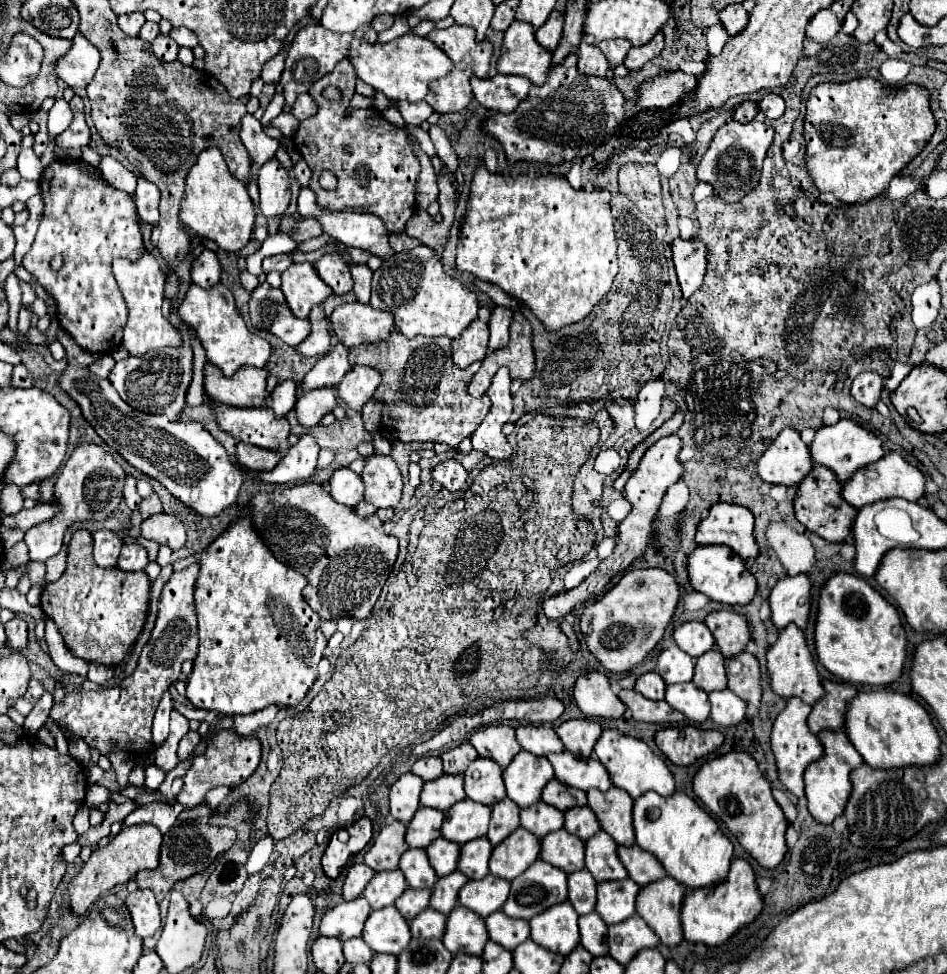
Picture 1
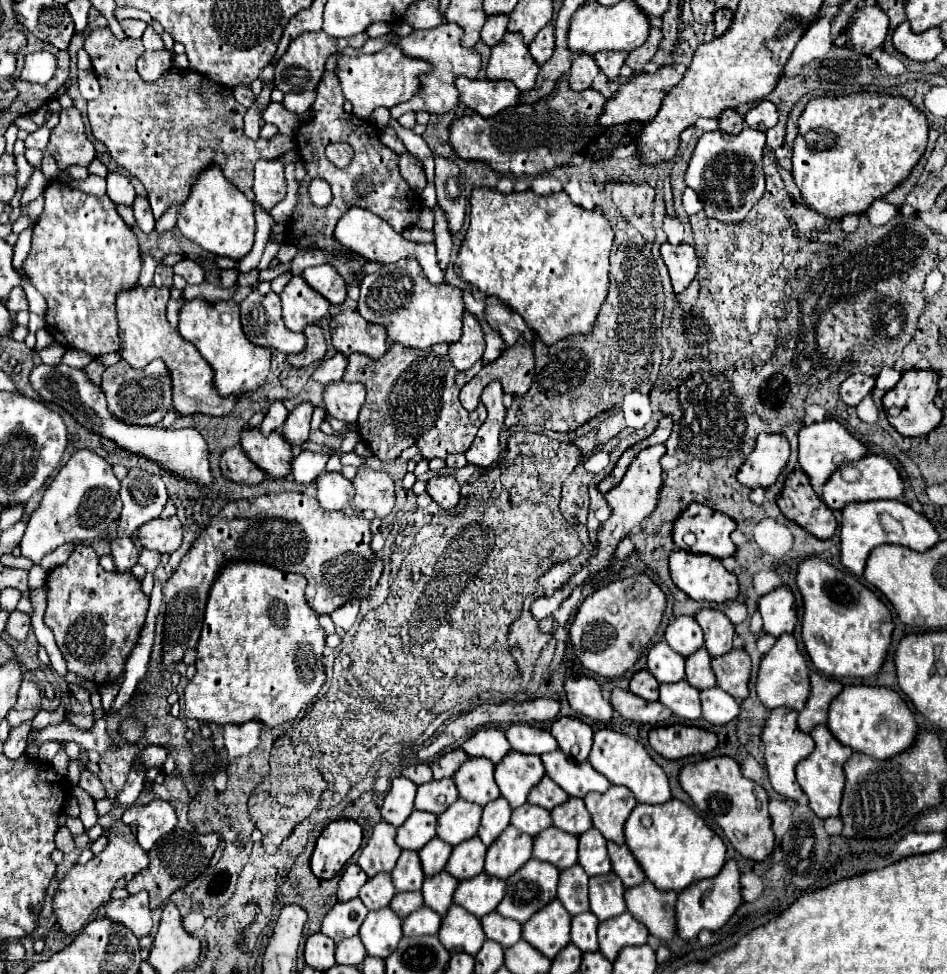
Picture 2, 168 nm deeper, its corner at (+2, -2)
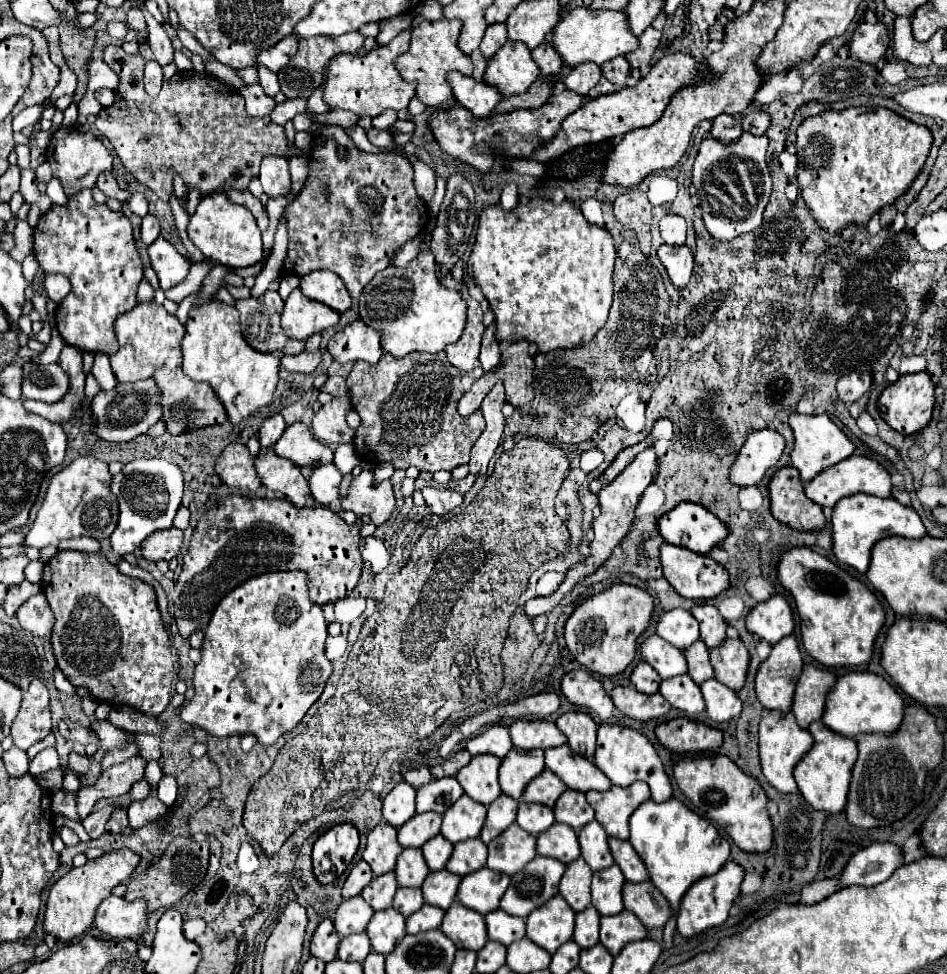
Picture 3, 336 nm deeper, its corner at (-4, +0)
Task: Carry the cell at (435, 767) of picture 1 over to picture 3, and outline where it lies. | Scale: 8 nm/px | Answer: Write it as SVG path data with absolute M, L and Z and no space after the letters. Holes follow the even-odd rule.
M422 766L422 768L416 768L416 770L406 772L404 780L406 780L412 788L420 788L420 786L428 784L428 782L432 780L432 776L430 776L430 770L428 770L426 766Z

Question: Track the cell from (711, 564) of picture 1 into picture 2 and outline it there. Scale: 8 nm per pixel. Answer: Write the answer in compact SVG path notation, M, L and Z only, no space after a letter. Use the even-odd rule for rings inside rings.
M676 550L670 554L670 574L674 584L686 592L692 600L708 600L708 602L728 602L736 600L740 594L738 578L722 566L720 558L712 558L710 554L692 554L684 550Z

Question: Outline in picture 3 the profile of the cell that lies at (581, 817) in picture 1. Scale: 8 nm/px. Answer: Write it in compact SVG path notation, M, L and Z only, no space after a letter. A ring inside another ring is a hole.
M566 790L558 798L558 802L554 806L554 816L556 816L556 822L568 824L568 826L572 826L578 832L584 824L588 824L590 820L594 820L594 810L586 802L584 792Z

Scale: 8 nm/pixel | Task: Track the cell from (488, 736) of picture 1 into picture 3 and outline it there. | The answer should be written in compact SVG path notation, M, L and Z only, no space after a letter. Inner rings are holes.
M490 726L488 730L484 730L482 734L478 734L476 738L466 742L466 750L476 756L476 754L492 754L498 758L504 758L512 748L512 740L508 734L508 728L504 726Z

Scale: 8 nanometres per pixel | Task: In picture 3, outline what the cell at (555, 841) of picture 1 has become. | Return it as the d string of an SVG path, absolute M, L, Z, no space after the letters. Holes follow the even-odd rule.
M552 824L546 832L538 836L538 854L560 860L562 864L570 864L580 856L580 846L576 832L566 824Z

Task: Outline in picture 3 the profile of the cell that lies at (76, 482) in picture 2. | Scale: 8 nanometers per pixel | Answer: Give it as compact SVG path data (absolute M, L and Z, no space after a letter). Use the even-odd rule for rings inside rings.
M80 456L70 466L56 472L48 484L38 516L24 538L24 546L58 546L62 540L78 536L90 536L96 540L110 538L118 522L118 502L110 492L110 480L108 464L94 456Z

